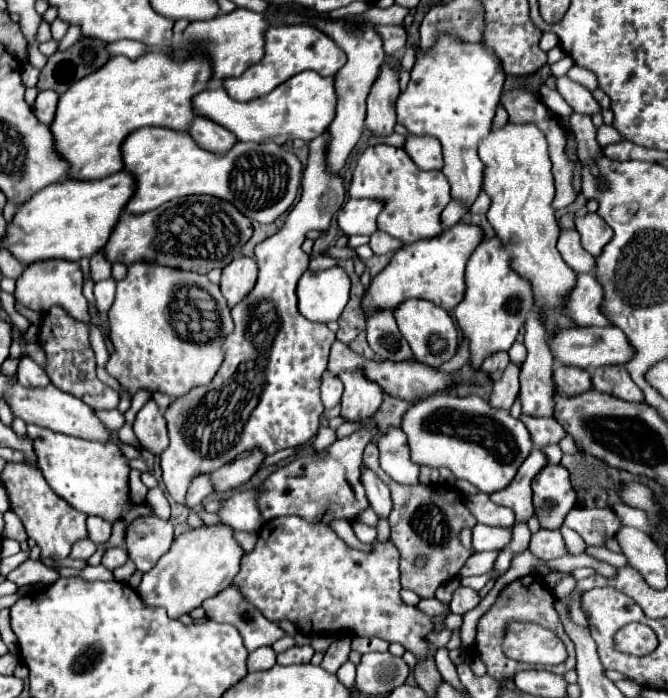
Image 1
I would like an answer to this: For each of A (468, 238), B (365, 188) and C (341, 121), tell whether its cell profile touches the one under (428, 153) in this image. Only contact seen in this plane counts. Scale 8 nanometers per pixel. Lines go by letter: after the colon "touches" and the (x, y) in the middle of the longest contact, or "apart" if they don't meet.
A: apart
B: touches (417, 165)
C: apart

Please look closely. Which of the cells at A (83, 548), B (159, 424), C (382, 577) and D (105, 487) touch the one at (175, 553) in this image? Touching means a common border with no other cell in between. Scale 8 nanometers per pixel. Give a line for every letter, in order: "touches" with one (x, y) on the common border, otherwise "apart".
A: apart
B: apart
C: touches (239, 568)
D: apart

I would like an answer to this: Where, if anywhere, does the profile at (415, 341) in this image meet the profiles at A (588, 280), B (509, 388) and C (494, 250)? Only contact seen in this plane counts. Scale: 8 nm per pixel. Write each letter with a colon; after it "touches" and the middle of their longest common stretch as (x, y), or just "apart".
A: apart
B: apart
C: touches (456, 324)

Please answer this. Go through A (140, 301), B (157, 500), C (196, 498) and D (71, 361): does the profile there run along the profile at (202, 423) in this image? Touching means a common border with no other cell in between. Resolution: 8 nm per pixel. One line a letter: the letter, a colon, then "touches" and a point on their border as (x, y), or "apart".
A: touches (221, 362)
B: touches (167, 494)
C: touches (190, 483)
D: apart

